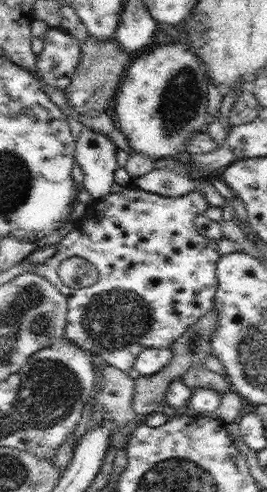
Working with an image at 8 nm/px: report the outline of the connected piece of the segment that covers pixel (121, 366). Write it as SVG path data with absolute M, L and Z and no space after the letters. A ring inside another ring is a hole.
M134 181L129 183L123 191L119 193L112 193L103 199L93 199L93 205L89 203L86 208L85 218L80 220L73 219L72 224L67 228L59 238L56 239L57 251L55 255L51 257L43 265L39 264L33 268L33 272L47 278L47 281L51 282L59 291L68 299L68 312L65 328L65 336L77 343L82 348L87 349L95 357L99 364L109 364L115 366L117 369L123 372L129 372L134 367L135 360L139 353L143 352L145 348L163 348L172 347L173 342L179 339L186 329L197 323L201 317L211 309L214 305L214 297L217 291L219 281L217 281L217 267L219 262L219 250L217 250L218 241L215 238L207 238L207 236L201 234L197 227L195 227L195 217L204 213L208 207L210 207L205 194L202 191L192 191L187 195L181 195L181 197L167 197L159 195L158 193L151 193L141 189ZM72 256L83 257L87 259L98 271L98 280L91 286L86 288L69 288L63 284L63 281L59 279L57 275L57 269L63 260L71 258Z

